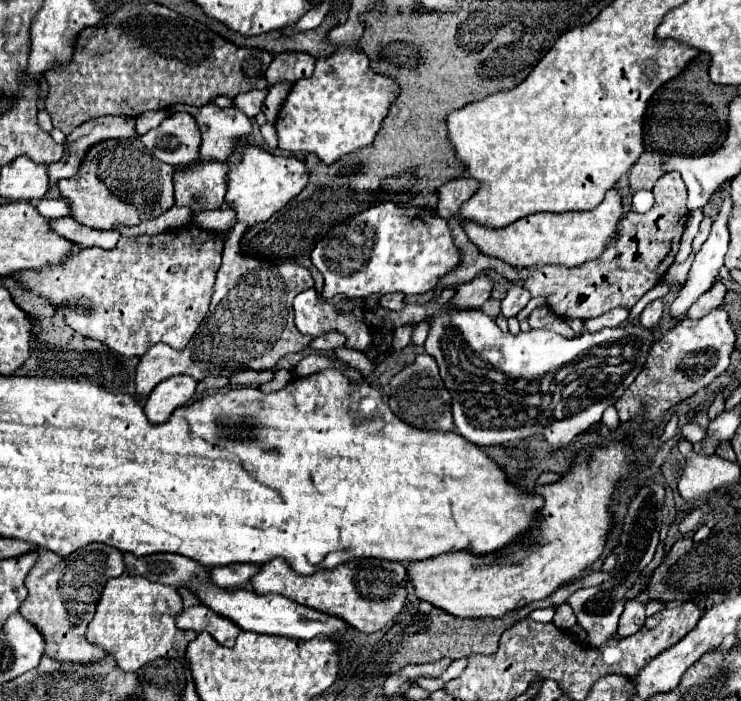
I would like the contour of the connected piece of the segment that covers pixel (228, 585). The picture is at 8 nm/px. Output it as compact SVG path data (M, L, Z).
M223 565L223 567L213 567L211 569L211 579L225 587L225 589L237 589L243 587L255 573L257 565Z

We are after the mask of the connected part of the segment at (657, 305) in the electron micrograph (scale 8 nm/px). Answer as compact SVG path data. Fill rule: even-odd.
M655 299L653 303L649 303L643 313L639 315L639 323L647 329L657 329L659 327L659 321L665 313L665 305L663 305L663 299Z

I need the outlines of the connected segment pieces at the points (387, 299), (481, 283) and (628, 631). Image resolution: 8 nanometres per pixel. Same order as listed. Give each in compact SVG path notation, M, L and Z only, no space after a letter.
M393 293L393 295L383 295L381 299L379 299L379 305L383 307L383 309L395 309L395 311L399 311L405 303L403 303L403 297L405 295L401 295L401 293Z
M485 273L475 277L469 283L463 283L457 287L455 297L449 301L449 309L479 309L491 295L493 281Z
M631 599L631 601L625 603L625 611L621 613L621 621L619 621L617 633L621 637L629 637L629 635L637 633L643 627L645 619L647 619L647 615L645 615L645 603L637 601L637 599Z

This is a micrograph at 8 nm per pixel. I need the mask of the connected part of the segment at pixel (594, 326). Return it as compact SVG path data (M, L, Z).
M622 307L617 308L612 309L599 317L586 320L584 322L585 331L594 333L595 331L599 331L606 327L614 328L621 326L628 319L629 310Z

